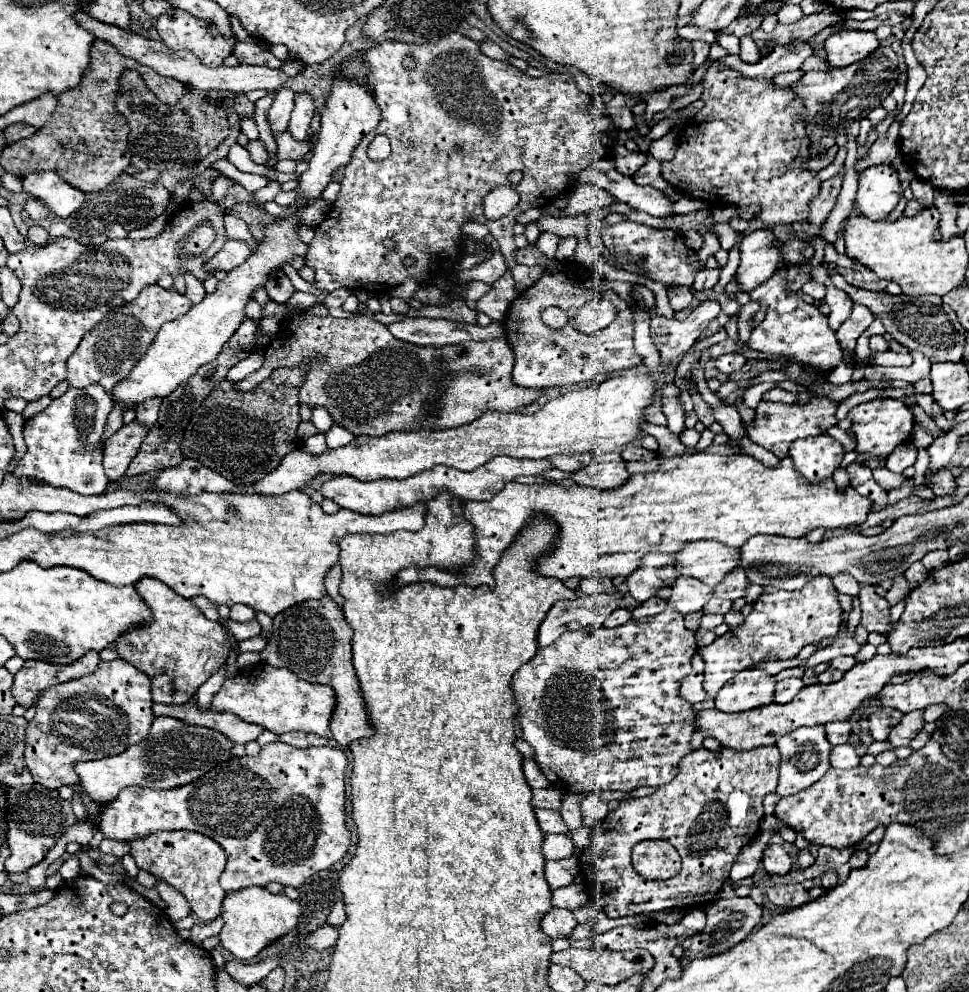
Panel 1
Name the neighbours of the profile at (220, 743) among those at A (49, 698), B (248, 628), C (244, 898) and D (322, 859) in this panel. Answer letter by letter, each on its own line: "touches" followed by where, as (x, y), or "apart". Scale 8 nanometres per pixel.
A: touches (110, 755)
B: apart
C: apart
D: touches (167, 788)

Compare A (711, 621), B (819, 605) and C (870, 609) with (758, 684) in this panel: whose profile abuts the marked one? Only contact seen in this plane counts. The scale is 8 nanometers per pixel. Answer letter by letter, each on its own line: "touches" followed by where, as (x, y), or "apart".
A: apart
B: touches (729, 680)
C: apart

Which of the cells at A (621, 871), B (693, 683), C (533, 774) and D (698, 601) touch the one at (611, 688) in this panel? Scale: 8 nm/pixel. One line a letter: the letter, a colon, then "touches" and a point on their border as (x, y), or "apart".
A: touches (676, 769)
B: touches (679, 689)
C: touches (542, 771)
D: touches (675, 611)

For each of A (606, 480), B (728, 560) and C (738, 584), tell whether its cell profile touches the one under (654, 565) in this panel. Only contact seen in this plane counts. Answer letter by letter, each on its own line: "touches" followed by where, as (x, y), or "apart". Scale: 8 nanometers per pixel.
A: apart
B: touches (673, 565)
C: apart

